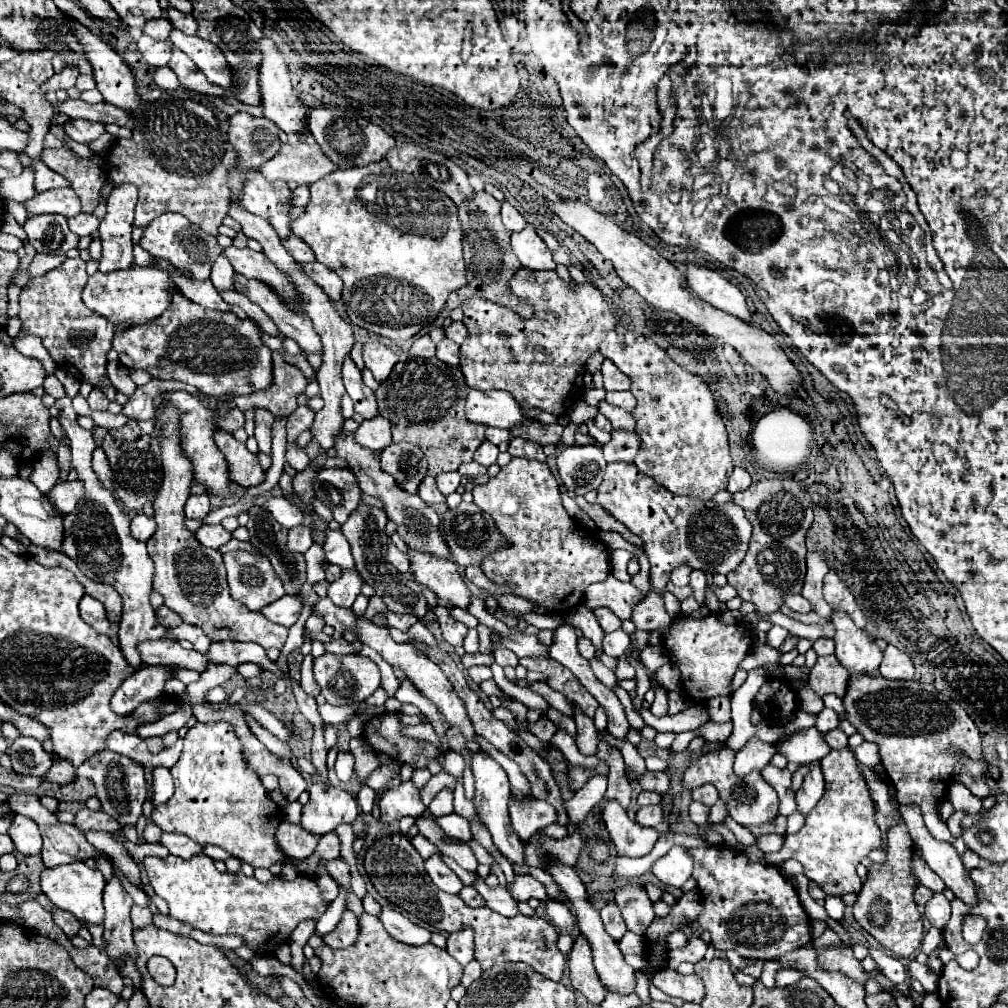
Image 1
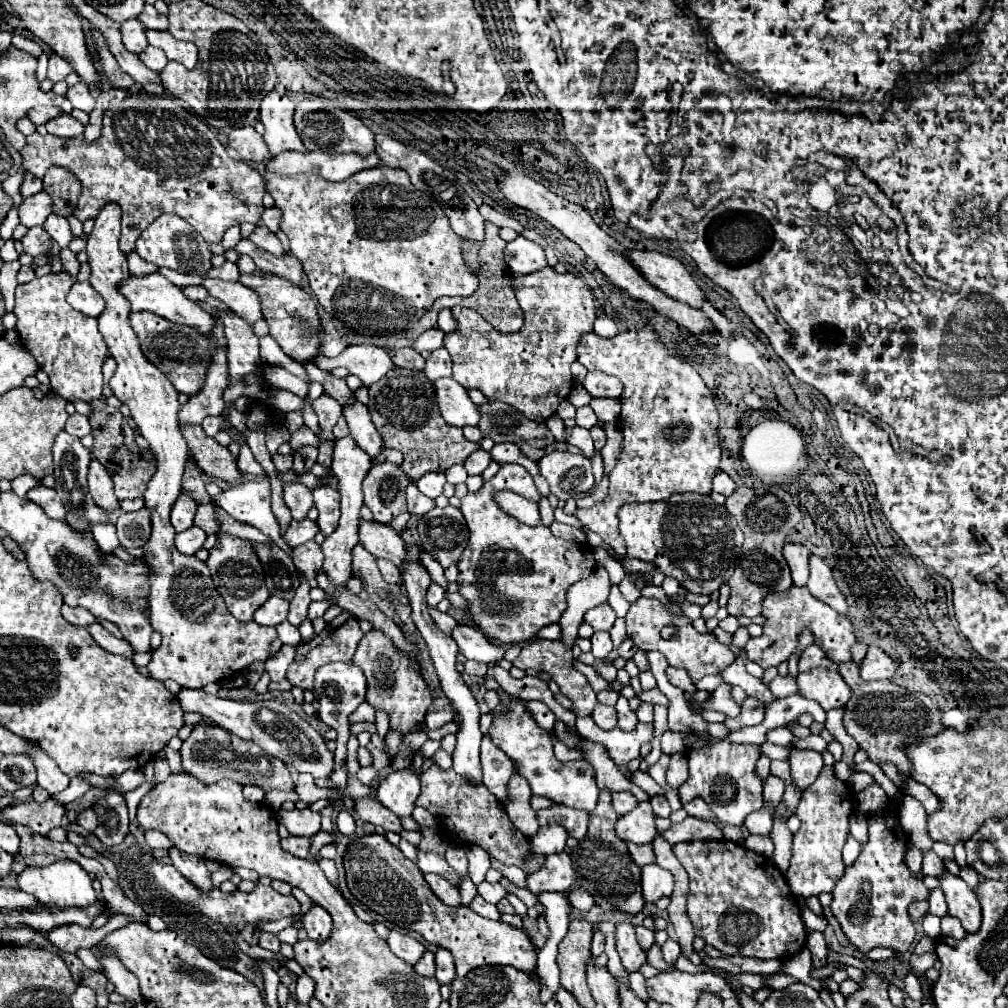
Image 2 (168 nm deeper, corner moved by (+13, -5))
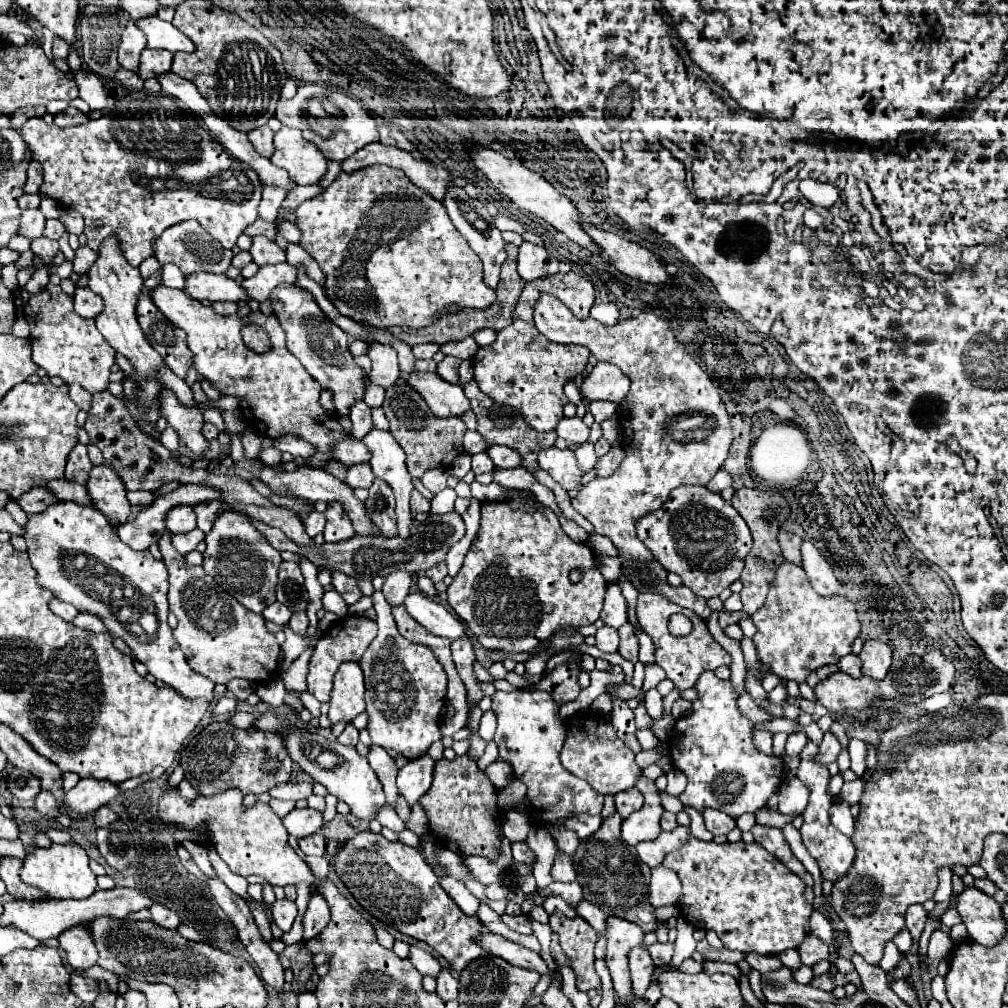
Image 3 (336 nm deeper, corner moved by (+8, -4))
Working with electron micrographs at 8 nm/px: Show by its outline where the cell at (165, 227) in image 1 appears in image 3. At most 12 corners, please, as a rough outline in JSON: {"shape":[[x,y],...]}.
{"shape":[[200,223],[168,227],[154,243],[160,265],[184,275],[226,273],[232,251]]}

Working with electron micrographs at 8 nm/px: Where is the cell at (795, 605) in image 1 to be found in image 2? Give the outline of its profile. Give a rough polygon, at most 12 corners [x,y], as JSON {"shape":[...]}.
{"shape":[[791,586],[763,598],[747,658],[779,666],[809,628],[835,664],[851,660],[849,618]]}

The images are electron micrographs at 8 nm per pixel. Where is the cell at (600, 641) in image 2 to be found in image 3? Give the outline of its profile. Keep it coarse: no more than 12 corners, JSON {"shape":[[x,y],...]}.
{"shape":[[612,627],[596,631],[596,647],[604,653],[618,651],[618,631]]}

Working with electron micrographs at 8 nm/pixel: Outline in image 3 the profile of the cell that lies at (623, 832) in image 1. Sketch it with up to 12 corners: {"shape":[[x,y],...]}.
{"shape":[[690,837],[662,865],[726,949],[810,933],[802,879],[758,843]]}

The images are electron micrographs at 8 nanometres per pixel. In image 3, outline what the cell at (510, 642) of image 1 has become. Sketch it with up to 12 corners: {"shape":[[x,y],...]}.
{"shape":[[410,593],[408,613],[430,633],[450,641],[468,637],[438,601]]}

